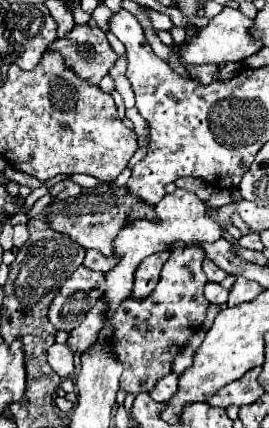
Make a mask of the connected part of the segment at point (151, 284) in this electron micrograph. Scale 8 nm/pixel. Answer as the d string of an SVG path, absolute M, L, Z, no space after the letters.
M158 252L158 254L142 260L142 264L138 266L136 276L134 276L134 292L132 292L134 298L142 300L142 298L150 296L150 292L156 288L156 284L160 280L160 270L166 260L168 260L168 252Z

